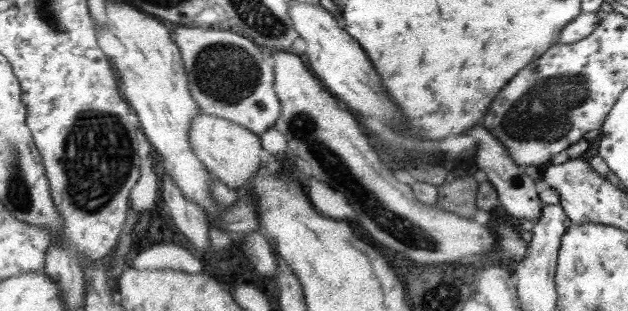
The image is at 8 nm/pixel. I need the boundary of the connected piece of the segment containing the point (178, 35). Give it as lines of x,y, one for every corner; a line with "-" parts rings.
179,26
171,34
184,62
188,89
200,110
235,122
257,135
274,126
281,114
281,105
273,90
273,64
259,53
259,47
251,39
234,29

